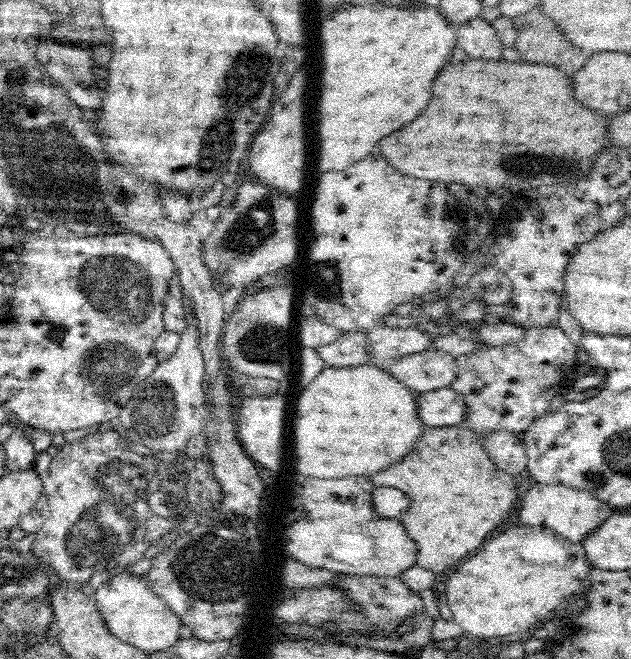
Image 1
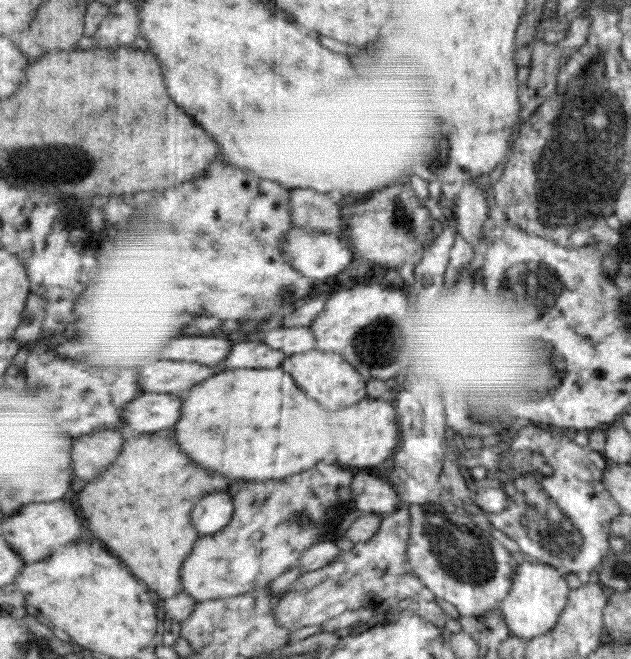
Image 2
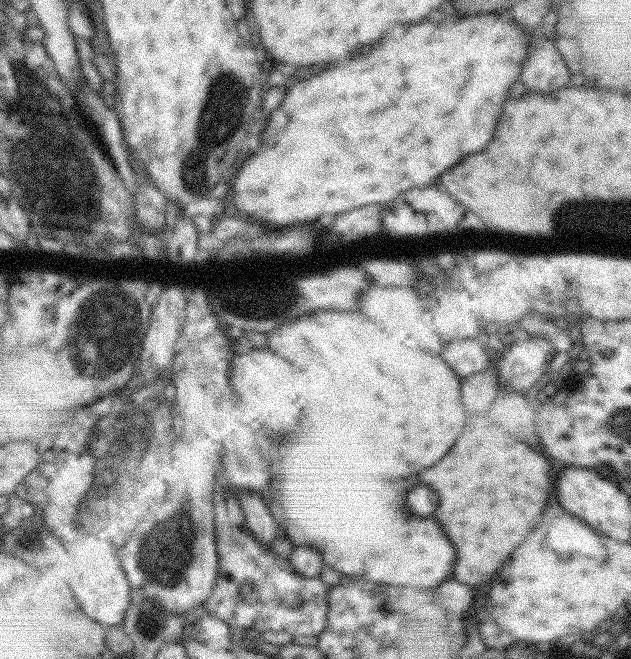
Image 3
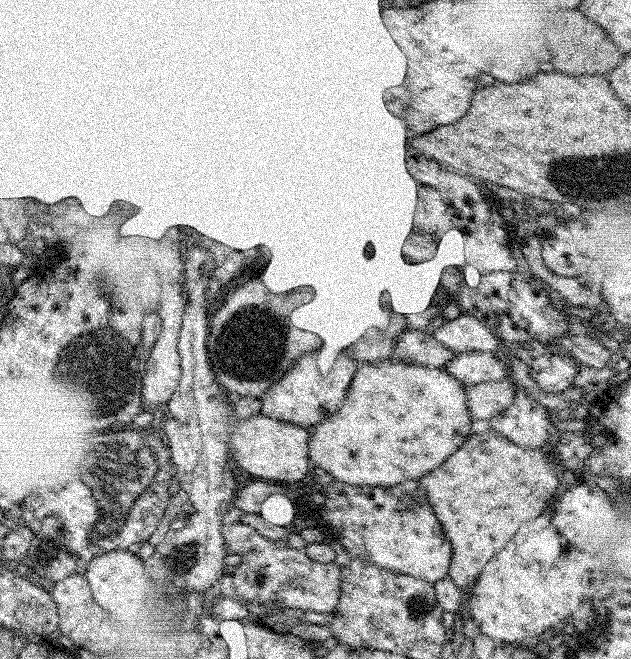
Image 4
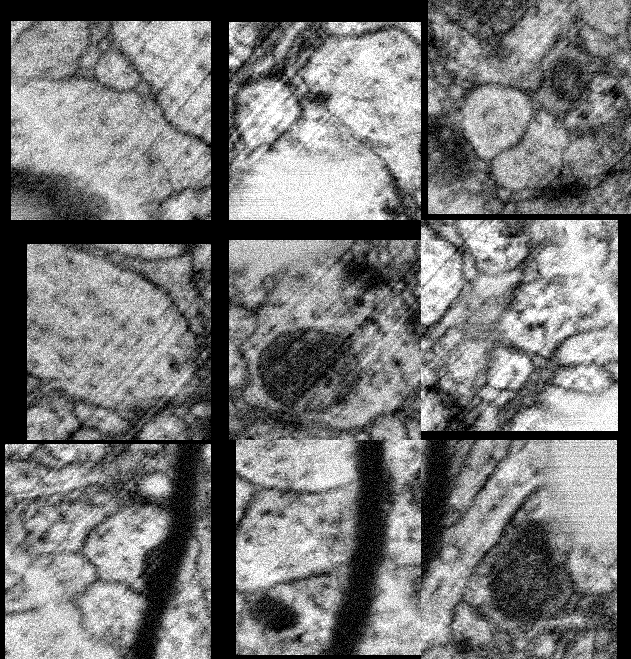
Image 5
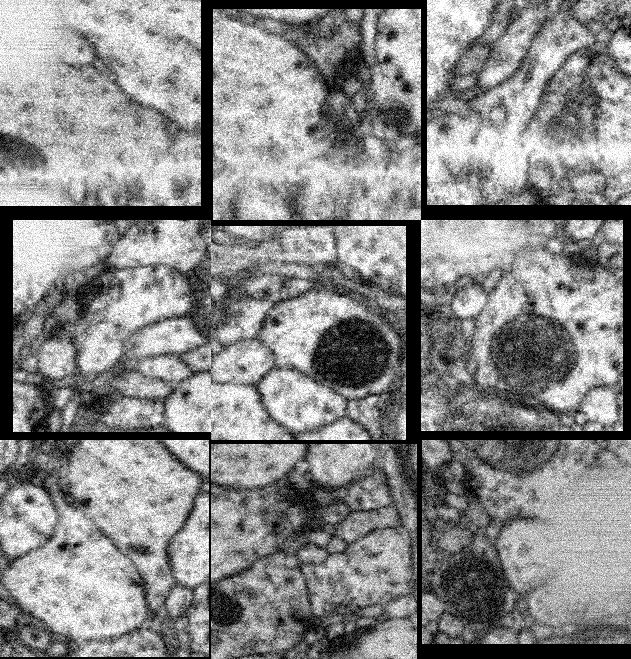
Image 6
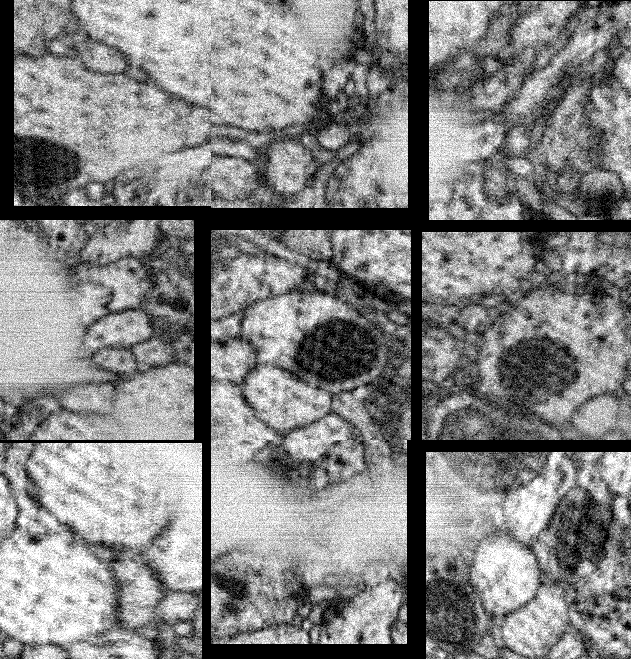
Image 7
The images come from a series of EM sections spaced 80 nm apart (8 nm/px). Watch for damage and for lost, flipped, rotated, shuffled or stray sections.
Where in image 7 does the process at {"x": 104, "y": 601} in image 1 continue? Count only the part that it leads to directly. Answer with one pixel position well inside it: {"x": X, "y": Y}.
{"x": 504, "y": 576}

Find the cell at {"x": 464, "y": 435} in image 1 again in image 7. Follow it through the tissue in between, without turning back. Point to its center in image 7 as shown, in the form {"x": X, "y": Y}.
{"x": 93, "y": 470}

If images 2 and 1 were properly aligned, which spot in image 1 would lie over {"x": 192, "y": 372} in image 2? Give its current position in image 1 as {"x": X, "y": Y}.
{"x": 415, "y": 369}

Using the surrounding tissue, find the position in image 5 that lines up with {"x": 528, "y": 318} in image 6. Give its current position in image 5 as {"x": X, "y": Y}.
{"x": 303, "y": 334}

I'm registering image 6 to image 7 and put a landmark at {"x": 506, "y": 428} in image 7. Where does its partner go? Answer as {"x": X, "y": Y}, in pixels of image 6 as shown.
{"x": 507, "y": 416}

